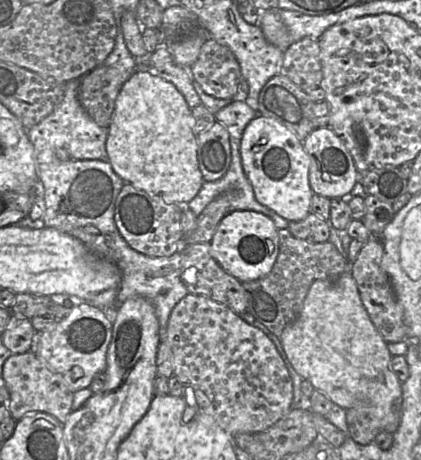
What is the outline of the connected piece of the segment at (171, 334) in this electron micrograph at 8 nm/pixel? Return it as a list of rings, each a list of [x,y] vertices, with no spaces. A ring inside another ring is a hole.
[[[187,294],[170,314],[167,339],[172,351],[174,376],[184,386],[186,405],[196,409],[193,419],[209,415],[233,437],[240,433],[263,432],[292,408],[292,380],[274,343],[226,305],[205,296]]]

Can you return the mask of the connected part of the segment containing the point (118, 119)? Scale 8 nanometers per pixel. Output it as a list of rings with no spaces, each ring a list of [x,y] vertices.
[[[136,71],[122,86],[116,99],[114,113],[110,126],[108,127],[108,138],[106,141],[108,161],[113,171],[124,181],[133,185],[136,189],[142,190],[150,195],[160,196],[166,203],[189,203],[200,191],[204,179],[198,163],[198,134],[195,131],[195,120],[192,109],[188,106],[184,96],[170,82],[147,71]]]

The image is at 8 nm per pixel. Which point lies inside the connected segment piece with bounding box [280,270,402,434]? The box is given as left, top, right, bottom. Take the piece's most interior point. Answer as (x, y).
(333, 344)

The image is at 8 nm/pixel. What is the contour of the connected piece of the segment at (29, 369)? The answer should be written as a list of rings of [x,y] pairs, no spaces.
[[[31,351],[11,355],[4,363],[3,379],[10,394],[10,415],[16,421],[27,414],[43,412],[64,424],[72,412],[74,393],[59,374],[51,371]]]

